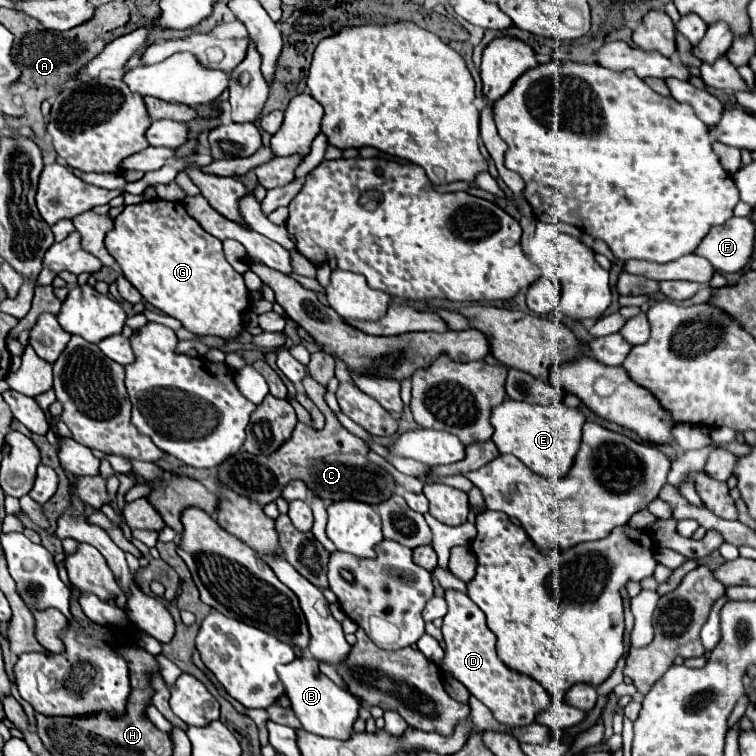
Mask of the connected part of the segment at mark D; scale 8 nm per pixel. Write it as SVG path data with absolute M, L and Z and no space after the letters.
M447 591L445 599L449 611L443 617L441 627L445 641L445 657L441 659L439 669L451 673L457 681L461 681L469 693L473 693L477 699L481 699L483 705L491 709L497 721L513 727L533 723L537 713L553 705L549 693L531 677L513 673L499 661L495 653L495 635L487 627L483 611L479 611L477 605L465 593Z

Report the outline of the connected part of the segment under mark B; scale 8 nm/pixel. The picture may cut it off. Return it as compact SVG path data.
M311 657L295 659L287 665L277 667L279 679L285 685L287 697L291 699L291 709L295 711L297 719L301 721L303 729L307 733L319 735L319 737L331 737L331 739L347 739L353 735L353 723L359 717L359 703L353 695L343 691L339 685L335 685L329 677L325 677L317 661Z

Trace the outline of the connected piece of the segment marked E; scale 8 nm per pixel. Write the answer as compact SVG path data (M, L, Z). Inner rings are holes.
M505 399L491 413L491 425L495 427L493 441L499 447L499 451L515 455L533 473L551 481L563 479L571 469L575 453L579 451L583 423L585 423L583 413L563 403L531 405L525 401Z

